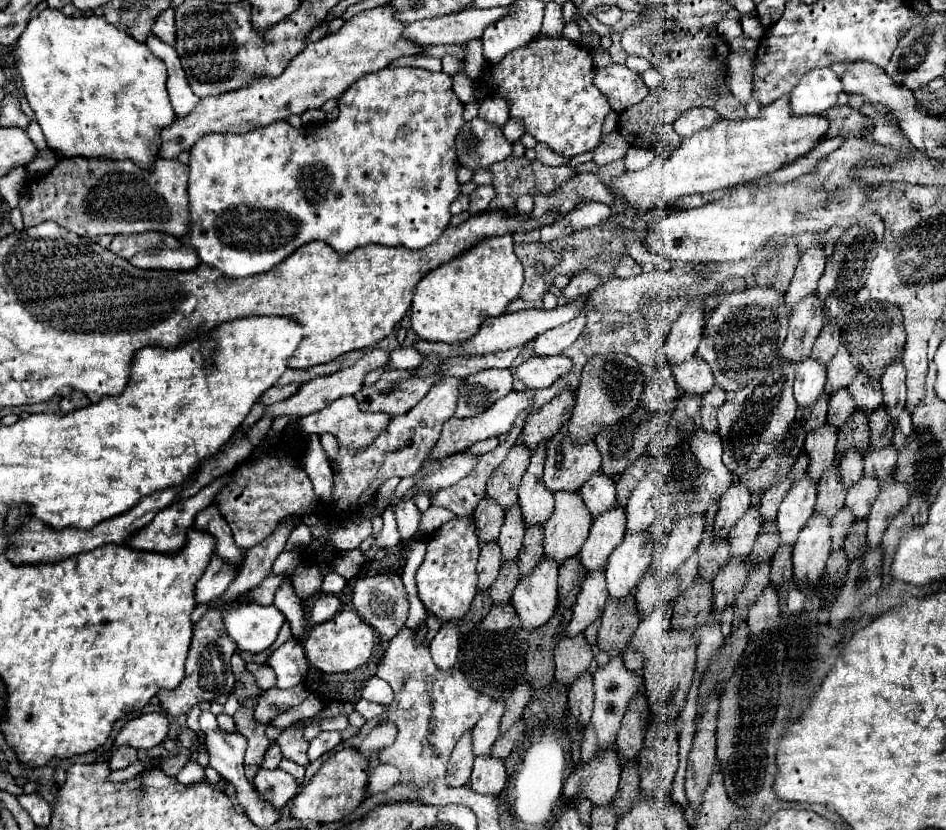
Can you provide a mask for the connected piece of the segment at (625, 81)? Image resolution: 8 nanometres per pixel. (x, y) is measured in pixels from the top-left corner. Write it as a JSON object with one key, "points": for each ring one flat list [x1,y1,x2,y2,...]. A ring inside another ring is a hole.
{"points":[[609,65,597,69,593,83,607,97,611,109,617,113,637,105,649,93,641,75,633,73,625,65]]}

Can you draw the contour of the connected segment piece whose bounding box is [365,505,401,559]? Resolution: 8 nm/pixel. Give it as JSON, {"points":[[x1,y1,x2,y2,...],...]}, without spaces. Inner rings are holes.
{"points":[[393,505,391,507,387,507,385,511,383,511,383,529,381,529,381,533,379,533,379,537,375,539,375,543,373,543,373,547,371,547,371,551,369,553,365,553,365,557,367,559,373,559,375,557,375,553,381,549,381,547,395,547,395,545,399,545,401,543,401,535,399,535,399,531,397,531,397,525,395,525,395,517,393,517]]}

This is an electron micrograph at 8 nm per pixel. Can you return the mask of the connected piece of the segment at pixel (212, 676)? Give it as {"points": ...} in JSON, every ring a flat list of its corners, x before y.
{"points":[[217,609,207,611,201,621,193,627,193,643,189,649,189,657,185,663,185,679,181,685,173,691,161,691,157,693,161,701,161,709,169,715,185,715,189,713,191,707,203,703,203,701,213,701,219,695,229,695,235,683,233,671,231,671,231,655,235,653,235,643,227,635,225,625,223,625,223,615]]}

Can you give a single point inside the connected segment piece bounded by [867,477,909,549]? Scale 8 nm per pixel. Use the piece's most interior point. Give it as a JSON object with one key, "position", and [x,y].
{"position":[892,498]}

